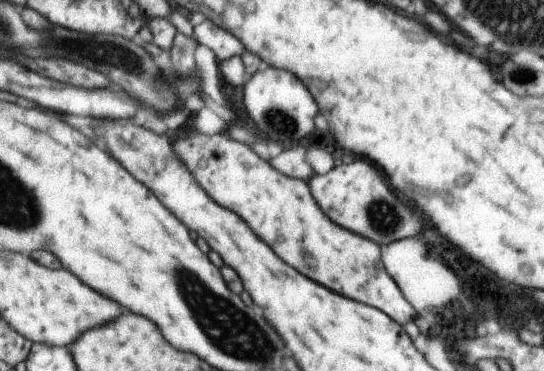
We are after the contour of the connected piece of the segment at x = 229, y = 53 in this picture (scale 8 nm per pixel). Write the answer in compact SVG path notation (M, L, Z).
M203 21L201 25L197 25L195 37L199 44L207 45L209 49L213 49L218 63L225 59L231 59L233 55L245 53L245 47L237 37L233 37L229 31L221 29L219 25L215 25L211 21Z

